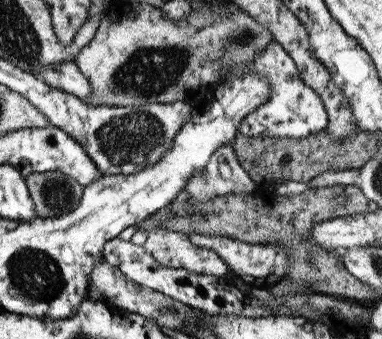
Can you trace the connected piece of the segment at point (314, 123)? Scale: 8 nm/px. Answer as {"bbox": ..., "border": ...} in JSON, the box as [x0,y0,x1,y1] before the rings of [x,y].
{"bbox":[219,40,329,138],"border":[[[271,40],[271,43],[250,64],[223,66],[221,69],[223,74],[219,78],[220,84],[234,82],[244,73],[254,71],[266,77],[271,88],[268,100],[238,123],[239,134],[304,138],[327,128],[329,120],[321,96],[300,78],[293,58],[279,42]]]}

